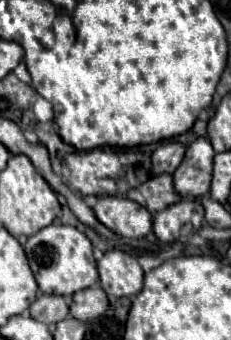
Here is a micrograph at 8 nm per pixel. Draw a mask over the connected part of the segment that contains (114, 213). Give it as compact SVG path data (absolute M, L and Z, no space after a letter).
M98 197L94 215L102 225L126 239L142 239L152 231L152 215L146 207L118 197Z

